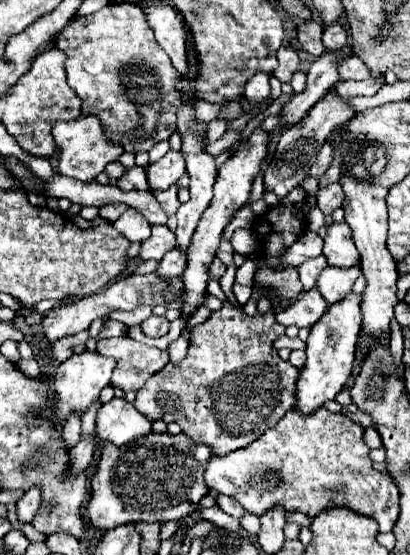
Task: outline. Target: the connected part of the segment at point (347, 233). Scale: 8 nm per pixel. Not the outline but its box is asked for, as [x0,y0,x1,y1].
[324,222,360,268]

